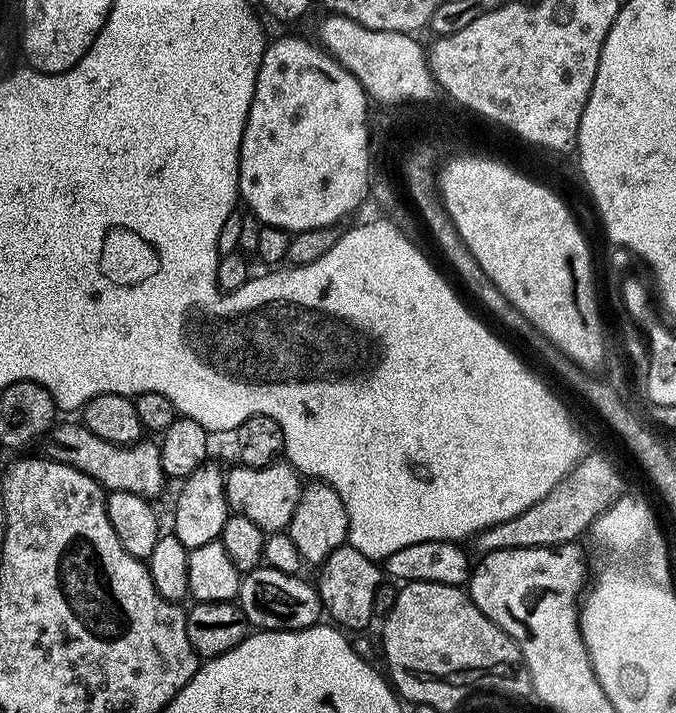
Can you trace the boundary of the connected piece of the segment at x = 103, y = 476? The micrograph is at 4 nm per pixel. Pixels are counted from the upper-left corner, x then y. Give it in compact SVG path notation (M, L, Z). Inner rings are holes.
M80 422L76 424L57 423L46 437L47 455L51 459L57 460L59 464L68 464L86 473L87 476L94 477L97 482L104 485L109 493L129 492L156 498L166 483L164 470L160 465L160 445L156 442L144 443L106 442L106 438L98 438L98 434L94 434Z

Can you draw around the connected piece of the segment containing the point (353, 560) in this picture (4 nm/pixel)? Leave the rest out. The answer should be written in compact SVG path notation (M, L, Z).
M345 544L337 547L318 568L316 589L323 611L330 614L331 620L341 629L364 628L374 619L372 603L375 591L382 583L382 572L377 561L366 558L360 550Z

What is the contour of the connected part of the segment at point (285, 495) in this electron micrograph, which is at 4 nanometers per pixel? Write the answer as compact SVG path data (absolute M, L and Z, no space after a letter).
M277 462L265 468L235 466L227 469L226 487L229 505L239 515L250 518L265 533L283 532L294 518L302 493L302 476L287 462Z

